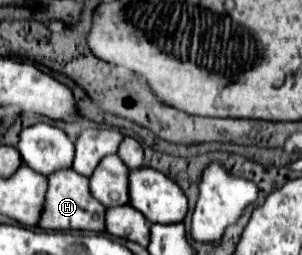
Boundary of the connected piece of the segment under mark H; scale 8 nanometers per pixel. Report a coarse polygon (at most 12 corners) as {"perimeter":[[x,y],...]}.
{"perimeter":[[48,176],[40,228],[104,232],[88,178]]}

